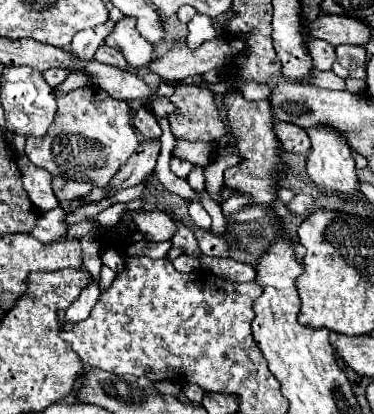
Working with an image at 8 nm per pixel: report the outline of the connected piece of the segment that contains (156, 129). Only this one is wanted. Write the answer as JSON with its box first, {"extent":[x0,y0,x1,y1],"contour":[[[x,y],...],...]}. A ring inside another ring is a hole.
{"extent":[133,107,161,139],"contour":[[[139,107],[137,109],[137,113],[133,117],[133,125],[135,125],[135,129],[139,129],[139,133],[145,133],[143,135],[145,139],[155,139],[155,137],[161,135],[161,127],[159,127],[155,115],[149,113],[145,107]]]}

